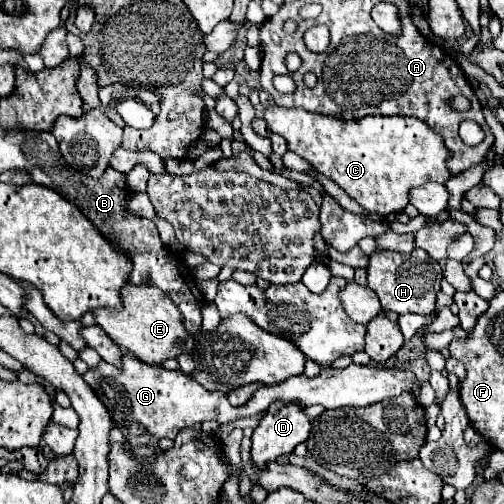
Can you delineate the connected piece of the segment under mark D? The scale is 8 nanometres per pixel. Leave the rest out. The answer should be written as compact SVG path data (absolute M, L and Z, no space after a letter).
M270 405L252 435L252 459L258 467L294 451L310 435L310 419L300 405Z

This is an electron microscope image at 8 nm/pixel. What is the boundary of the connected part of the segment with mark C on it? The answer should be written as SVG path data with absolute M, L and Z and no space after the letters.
M269 104L264 119L272 133L286 139L288 151L306 159L316 171L338 183L364 209L390 215L408 205L408 191L428 181L446 183L452 175L446 169L448 149L444 141L416 117L362 117L358 121L334 119L302 108Z

